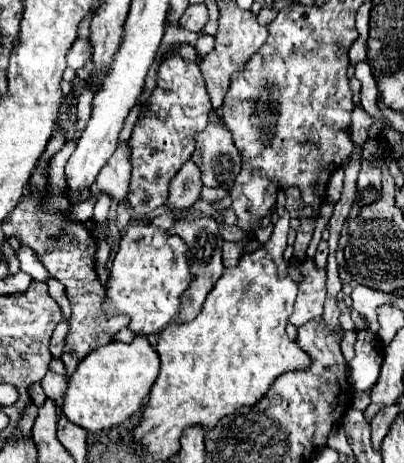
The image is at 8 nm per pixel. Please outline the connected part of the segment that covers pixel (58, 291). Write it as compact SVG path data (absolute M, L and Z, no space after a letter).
M46 279L46 285L48 285L48 291L50 295L56 299L56 303L60 305L64 317L70 317L70 303L66 299L66 293L64 293L64 285L60 281L52 281L52 279Z

